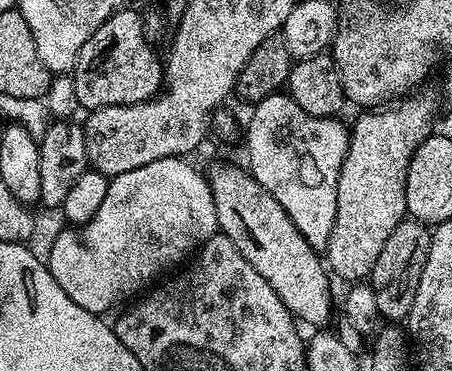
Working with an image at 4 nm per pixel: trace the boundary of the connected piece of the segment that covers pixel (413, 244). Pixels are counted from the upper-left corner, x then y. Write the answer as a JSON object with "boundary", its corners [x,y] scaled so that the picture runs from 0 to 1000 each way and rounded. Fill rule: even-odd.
{"boundary":[[[898,590],[883,601],[883,612],[874,612],[874,623],[865,623],[847,679],[841,682],[838,698],[830,698],[821,739],[834,838],[850,863],[854,854],[854,868],[887,871],[903,857],[909,817],[918,817],[918,784],[927,784],[936,720],[945,720],[945,677],[951,666],[951,620],[927,596]]]}

